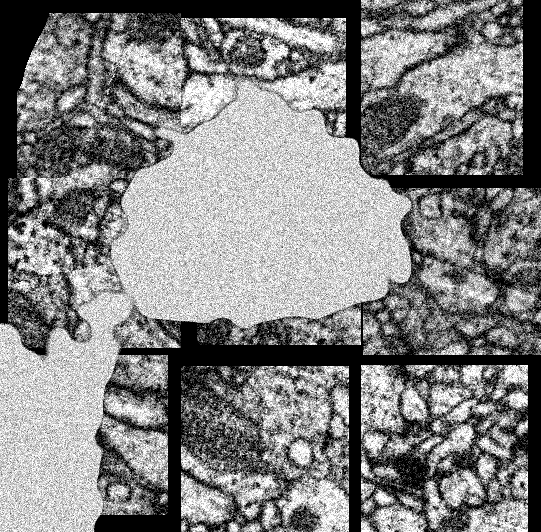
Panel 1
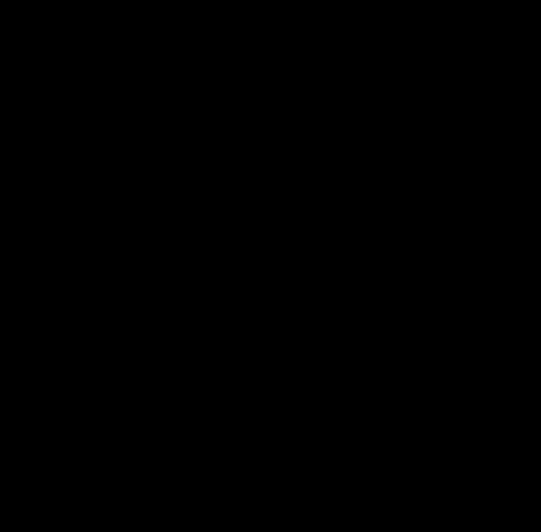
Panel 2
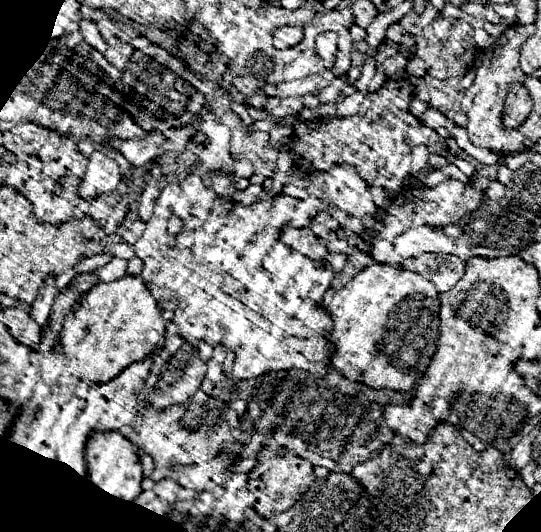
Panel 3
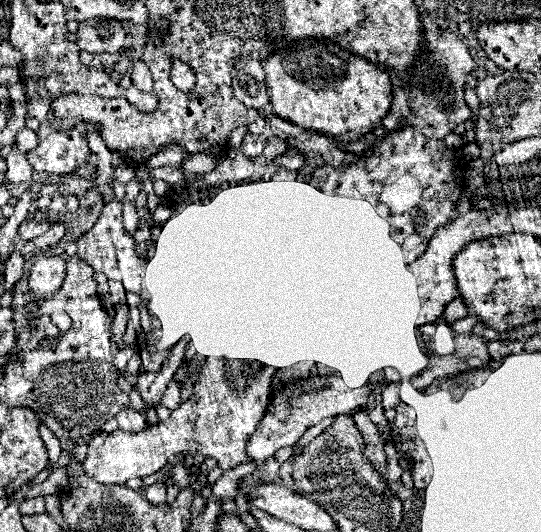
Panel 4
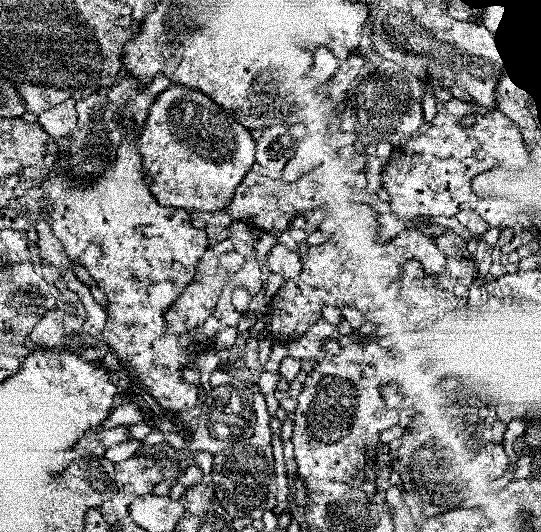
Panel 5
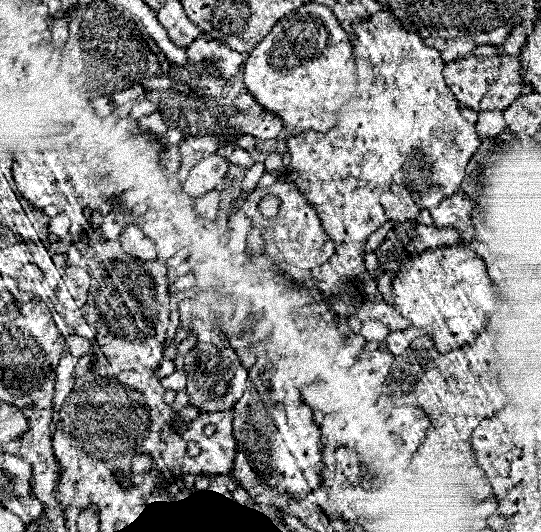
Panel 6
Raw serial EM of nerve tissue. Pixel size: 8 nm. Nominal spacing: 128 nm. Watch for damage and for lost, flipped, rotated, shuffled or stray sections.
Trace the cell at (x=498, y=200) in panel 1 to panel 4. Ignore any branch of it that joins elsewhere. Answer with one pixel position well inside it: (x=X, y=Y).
(x=117, y=330)

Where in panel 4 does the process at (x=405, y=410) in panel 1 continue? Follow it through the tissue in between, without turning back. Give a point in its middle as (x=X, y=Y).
(x=108, y=248)

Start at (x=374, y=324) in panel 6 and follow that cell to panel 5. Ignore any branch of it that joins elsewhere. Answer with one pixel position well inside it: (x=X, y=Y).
(x=108, y=437)

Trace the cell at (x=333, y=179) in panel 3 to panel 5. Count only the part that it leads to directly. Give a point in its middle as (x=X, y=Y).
(x=288, y=265)

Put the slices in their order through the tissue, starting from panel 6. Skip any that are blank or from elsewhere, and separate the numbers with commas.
6, 5, 3, 4, 1

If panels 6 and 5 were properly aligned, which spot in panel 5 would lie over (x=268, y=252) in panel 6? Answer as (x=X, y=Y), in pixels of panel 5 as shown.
(x=218, y=322)

